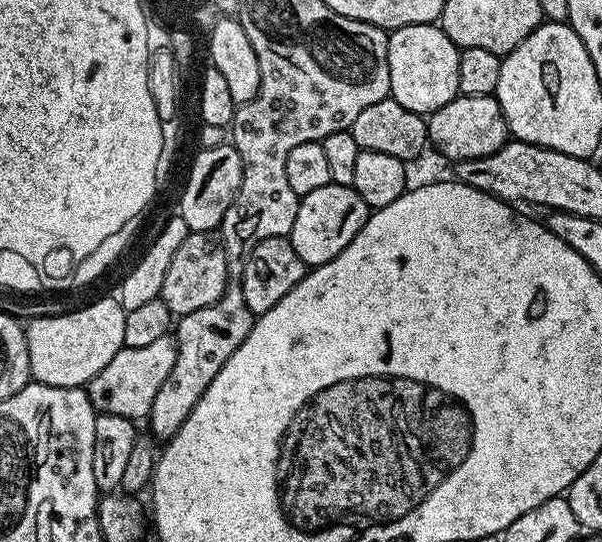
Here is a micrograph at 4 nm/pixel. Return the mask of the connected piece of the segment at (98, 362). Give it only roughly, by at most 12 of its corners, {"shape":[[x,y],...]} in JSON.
{"shape":[[117,298],[25,324],[30,377],[85,388],[124,346]]}

